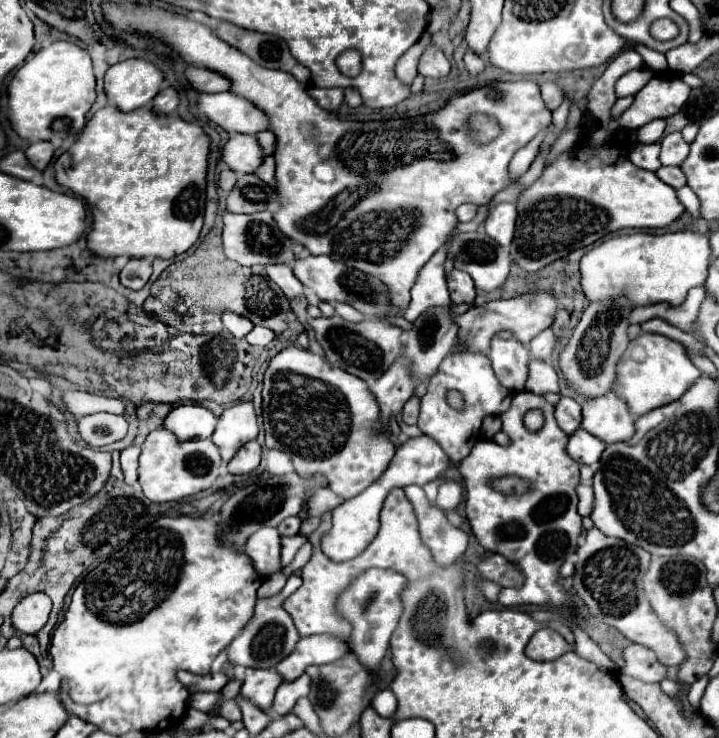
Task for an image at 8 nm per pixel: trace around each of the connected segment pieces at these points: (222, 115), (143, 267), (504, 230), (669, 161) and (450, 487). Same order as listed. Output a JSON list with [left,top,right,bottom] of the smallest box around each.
[[198,91,270,135],[120,259,152,289],[484,203,516,245],[660,133,688,165],[438,481,462,509]]

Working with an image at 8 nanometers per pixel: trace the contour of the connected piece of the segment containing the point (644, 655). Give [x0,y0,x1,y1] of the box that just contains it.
[620,643,666,683]

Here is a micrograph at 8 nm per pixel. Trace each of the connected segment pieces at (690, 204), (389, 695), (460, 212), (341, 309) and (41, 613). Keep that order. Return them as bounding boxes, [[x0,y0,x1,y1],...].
[[676,185,700,217],[382,689,396,717],[456,203,478,223],[334,303,364,323],[12,593,52,635]]

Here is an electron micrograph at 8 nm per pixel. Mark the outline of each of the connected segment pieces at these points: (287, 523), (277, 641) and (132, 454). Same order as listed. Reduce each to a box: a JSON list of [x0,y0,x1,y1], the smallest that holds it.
[[276,515,302,537],[226,573,302,669],[120,445,140,487]]

